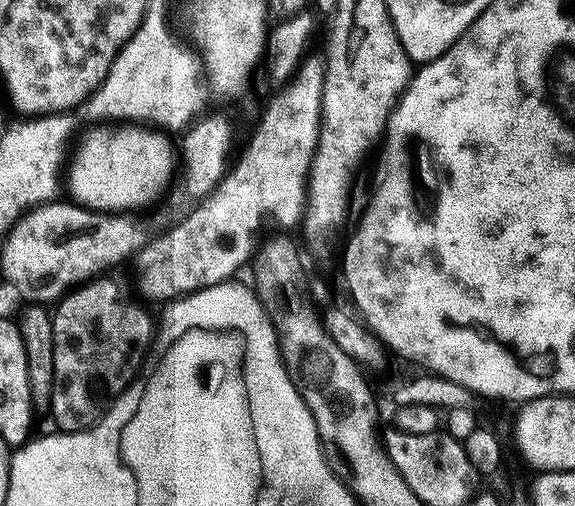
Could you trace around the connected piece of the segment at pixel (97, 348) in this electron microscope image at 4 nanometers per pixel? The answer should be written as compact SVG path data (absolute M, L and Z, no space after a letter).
M113 276L90 278L73 287L52 311L55 380L51 415L61 432L87 430L96 424L138 377L153 344L155 322L153 326L148 308L109 277Z

